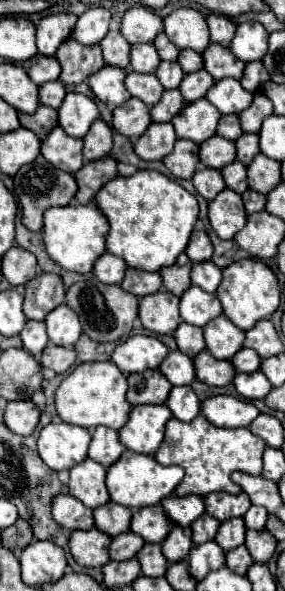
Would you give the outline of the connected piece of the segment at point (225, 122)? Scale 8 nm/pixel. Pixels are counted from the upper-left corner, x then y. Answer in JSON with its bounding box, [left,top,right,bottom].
[217,115,243,141]

